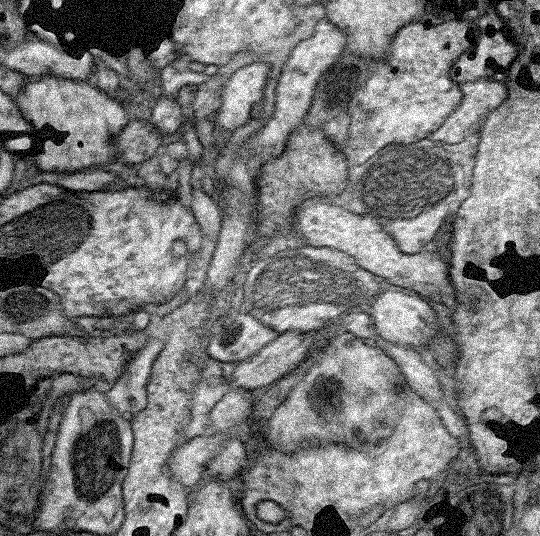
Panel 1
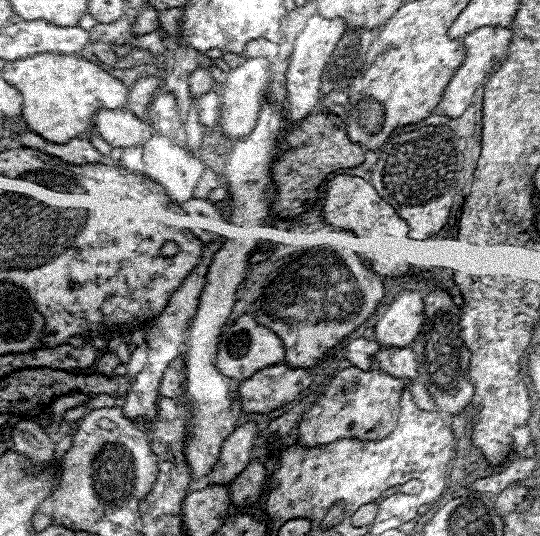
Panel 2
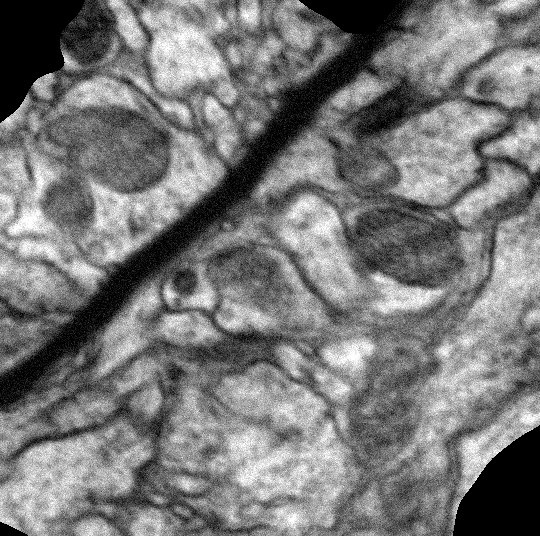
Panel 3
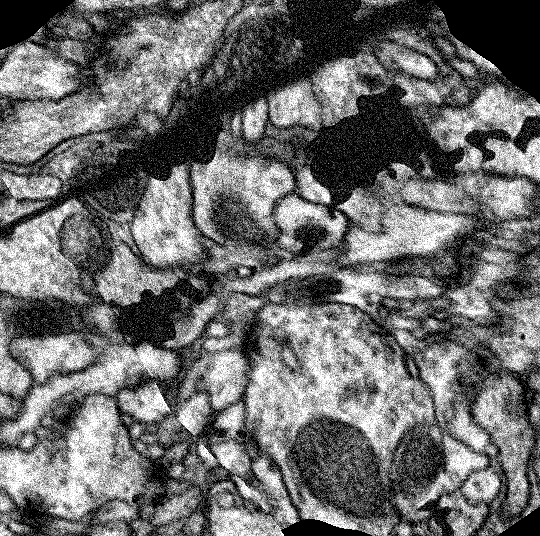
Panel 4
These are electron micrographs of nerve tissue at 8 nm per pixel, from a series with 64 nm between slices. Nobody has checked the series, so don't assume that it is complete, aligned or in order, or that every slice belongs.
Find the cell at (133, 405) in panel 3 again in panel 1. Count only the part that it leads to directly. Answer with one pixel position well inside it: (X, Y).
(227, 466)

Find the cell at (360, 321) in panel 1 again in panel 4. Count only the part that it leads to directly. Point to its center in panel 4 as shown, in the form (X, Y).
(255, 116)

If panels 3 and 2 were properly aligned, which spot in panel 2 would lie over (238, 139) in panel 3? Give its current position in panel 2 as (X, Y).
(143, 136)

